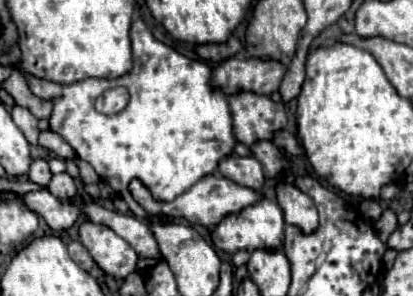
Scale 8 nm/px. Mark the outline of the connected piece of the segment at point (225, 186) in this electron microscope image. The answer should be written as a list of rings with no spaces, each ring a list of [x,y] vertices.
[[[209,174],[205,178],[201,178],[195,186],[191,186],[187,192],[183,192],[181,196],[177,196],[171,202],[163,202],[163,200],[153,200],[153,194],[149,192],[149,188],[145,188],[145,184],[141,184],[141,180],[133,180],[133,184],[129,184],[129,192],[131,196],[137,200],[137,204],[141,204],[149,214],[165,214],[169,218],[185,218],[191,224],[201,224],[205,228],[215,228],[225,216],[229,214],[237,214],[247,206],[253,206],[261,200],[261,194],[257,194],[251,188],[239,186],[229,178],[223,178],[219,174]]]

